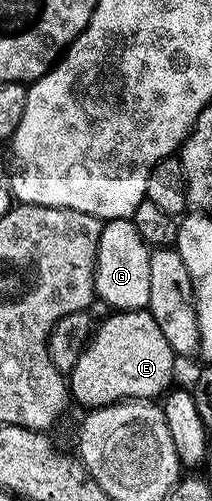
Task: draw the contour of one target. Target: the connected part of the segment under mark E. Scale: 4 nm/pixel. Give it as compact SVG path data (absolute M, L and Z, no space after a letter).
M114 310L98 325L97 332L95 331L96 327L88 336L89 344L82 351L80 348L73 361L73 370L67 375L67 386L74 404L82 403L85 409L94 409L126 400L153 401L157 399L156 395L164 396L172 388L169 387L173 383L173 347L169 344L172 342L170 336L164 335L159 329L150 311Z

